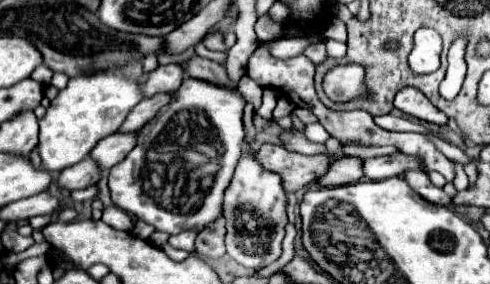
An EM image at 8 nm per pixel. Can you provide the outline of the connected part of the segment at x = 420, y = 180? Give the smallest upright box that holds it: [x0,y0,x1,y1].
[403,170,451,206]

